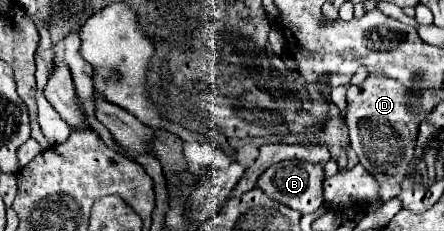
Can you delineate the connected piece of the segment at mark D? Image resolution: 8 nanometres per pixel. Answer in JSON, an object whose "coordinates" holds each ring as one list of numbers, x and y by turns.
{"coordinates":[[369,75,361,85,350,85,345,119,349,125,351,147,359,155,359,163,381,183,381,199,389,201,397,197,399,183,405,179,407,165,413,159,413,147,419,131,419,121,407,115,405,87,385,75]]}

